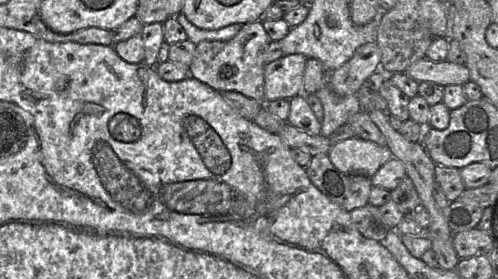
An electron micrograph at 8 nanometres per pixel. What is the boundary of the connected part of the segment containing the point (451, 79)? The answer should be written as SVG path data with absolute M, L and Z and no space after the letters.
M426 57L412 64L405 73L417 82L432 82L444 87L464 85L470 81L470 71L465 64L448 60L434 62Z

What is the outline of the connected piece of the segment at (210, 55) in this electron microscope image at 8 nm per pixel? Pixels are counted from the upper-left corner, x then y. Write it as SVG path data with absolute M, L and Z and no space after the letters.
M262 21L242 25L240 31L229 41L201 41L196 44L189 76L218 92L234 91L256 101L264 101L263 51L270 42Z

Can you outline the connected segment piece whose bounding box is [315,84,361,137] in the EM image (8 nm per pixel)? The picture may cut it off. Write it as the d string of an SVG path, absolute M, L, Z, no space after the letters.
M324 84L315 92L323 106L320 135L329 137L340 126L348 123L349 119L361 111L356 95L339 96Z

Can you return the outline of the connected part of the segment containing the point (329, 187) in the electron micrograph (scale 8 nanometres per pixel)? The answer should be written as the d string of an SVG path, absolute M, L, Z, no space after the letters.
M327 154L313 156L310 164L304 168L306 169L306 173L312 184L327 198L344 208L346 211L350 212L368 204L369 195L373 187L371 178L339 171L332 164Z

